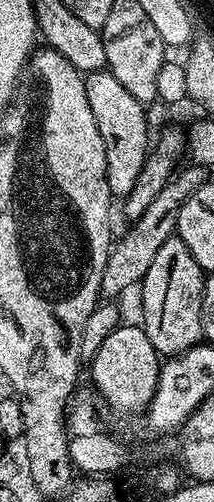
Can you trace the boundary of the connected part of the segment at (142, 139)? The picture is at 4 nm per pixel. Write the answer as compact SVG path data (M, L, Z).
M107 67L87 74L84 79L86 99L90 99L90 111L98 123L98 132L102 134L102 143L106 146L106 183L110 183L113 198L123 199L134 191L138 175L148 157L150 126L147 121L145 102L134 99Z

